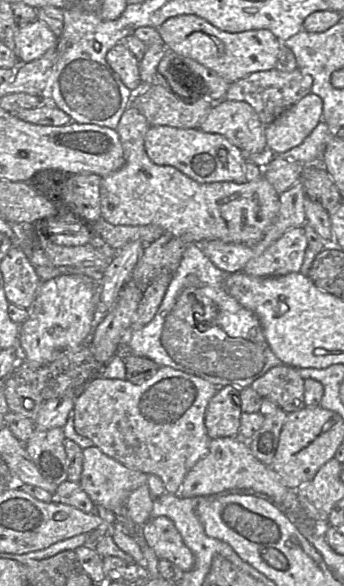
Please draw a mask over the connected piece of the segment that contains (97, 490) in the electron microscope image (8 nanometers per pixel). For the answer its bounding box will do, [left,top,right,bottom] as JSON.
[79,446,147,518]

